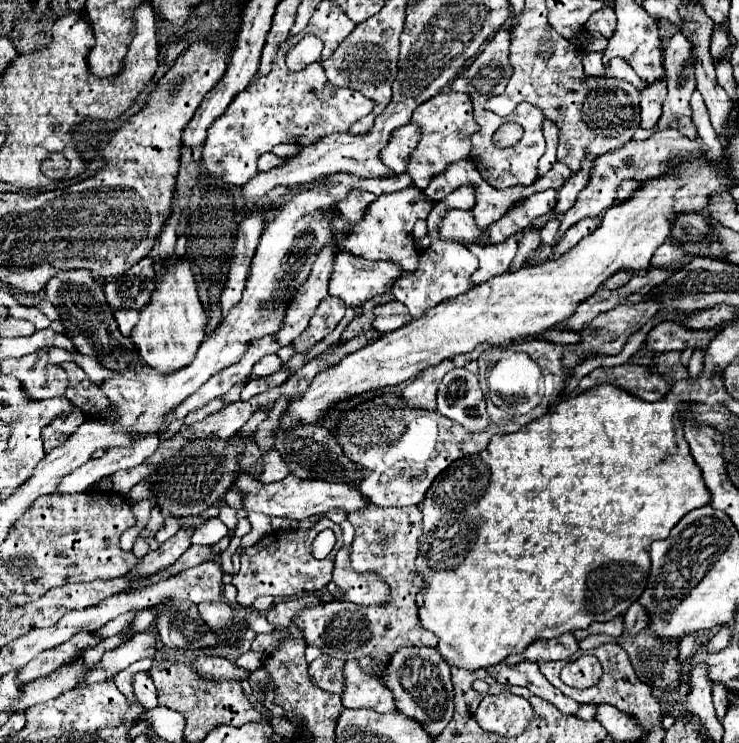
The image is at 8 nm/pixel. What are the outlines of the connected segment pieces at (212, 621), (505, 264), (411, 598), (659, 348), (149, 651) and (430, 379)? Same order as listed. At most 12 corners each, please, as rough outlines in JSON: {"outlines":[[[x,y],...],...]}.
{"outlines":[[[223,600],[199,604],[211,630],[231,624],[233,610]],[[515,236],[497,246],[467,244],[479,258],[473,286],[507,272],[517,252]],[[367,508],[351,562],[391,586],[365,612],[305,608],[309,646],[389,664],[403,646],[437,646],[421,628],[415,568],[421,510]],[[665,320],[647,334],[651,352],[705,350],[717,328]],[[149,630],[105,652],[89,682],[101,682],[141,658],[155,658]],[[451,360],[427,368],[407,382],[401,398],[411,408],[435,410],[441,378]]]}

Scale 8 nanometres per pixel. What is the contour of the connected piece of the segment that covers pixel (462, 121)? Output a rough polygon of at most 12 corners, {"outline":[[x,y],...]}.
{"outline":[[453,90],[413,112],[423,128],[409,158],[425,190],[449,164],[469,158],[479,126],[469,96]]}

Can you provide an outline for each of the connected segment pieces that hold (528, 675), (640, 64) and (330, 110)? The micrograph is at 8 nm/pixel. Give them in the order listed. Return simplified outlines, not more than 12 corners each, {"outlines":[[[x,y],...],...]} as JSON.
{"outlines":[[[535,662],[487,668],[499,684],[527,686],[563,714],[579,704],[555,688]],[[617,10],[605,64],[623,58],[645,86],[663,80],[657,20]],[[283,42],[207,130],[203,162],[235,186],[281,142],[349,130],[373,100],[287,70]]]}

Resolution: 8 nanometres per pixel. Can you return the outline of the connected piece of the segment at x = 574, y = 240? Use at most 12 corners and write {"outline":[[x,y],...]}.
{"outline":[[585,218],[571,226],[555,246],[563,256],[597,226],[597,218]]}

